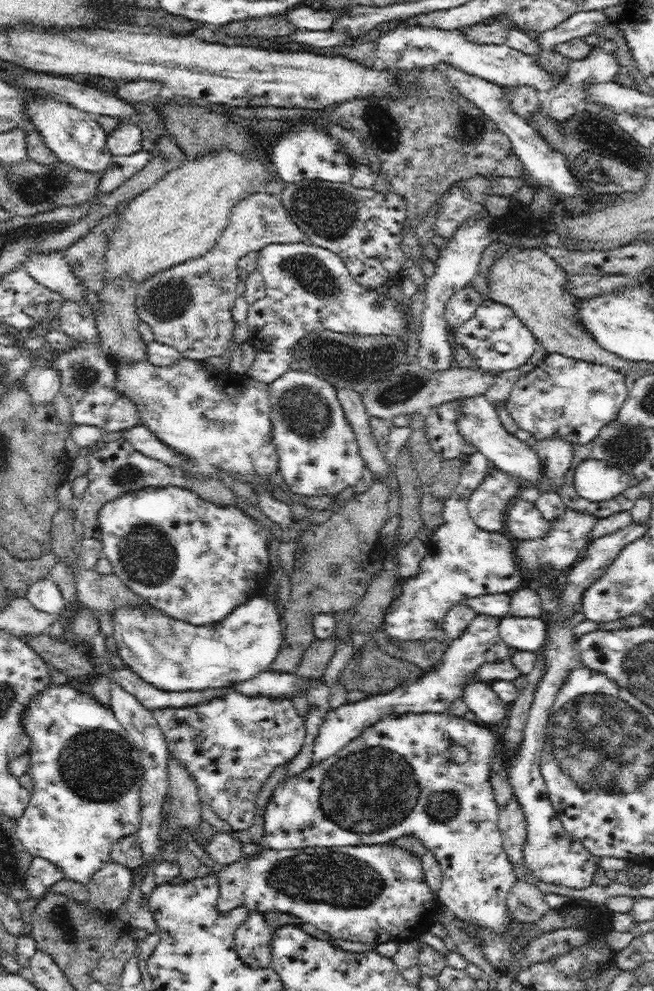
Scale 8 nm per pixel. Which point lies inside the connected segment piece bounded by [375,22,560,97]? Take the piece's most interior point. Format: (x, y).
(405, 47)

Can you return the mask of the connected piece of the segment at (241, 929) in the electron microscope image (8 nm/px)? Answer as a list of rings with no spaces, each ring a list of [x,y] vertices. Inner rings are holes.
[[[249,911],[248,918],[234,932],[235,949],[240,960],[252,968],[271,964],[273,932],[268,928],[264,913]]]

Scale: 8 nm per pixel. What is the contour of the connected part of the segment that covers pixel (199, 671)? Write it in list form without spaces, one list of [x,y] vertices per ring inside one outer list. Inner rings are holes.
[[[259,595],[242,603],[220,622],[196,626],[146,604],[146,608],[118,607],[113,613],[113,627],[117,654],[132,672],[160,690],[184,692],[206,688],[230,687],[234,683],[254,678],[270,669],[282,646],[283,628],[280,603],[275,596]]]

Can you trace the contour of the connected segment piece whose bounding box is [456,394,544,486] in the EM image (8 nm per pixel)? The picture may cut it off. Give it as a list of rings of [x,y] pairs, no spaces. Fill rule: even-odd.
[[[468,396],[468,398],[458,398],[460,403],[460,416],[458,416],[458,431],[466,438],[468,443],[474,444],[476,450],[480,451],[489,461],[502,472],[507,472],[512,476],[517,476],[520,480],[530,480],[535,486],[542,480],[544,471],[540,469],[540,457],[535,449],[520,440],[516,435],[508,433],[496,413],[494,405],[482,396]]]

